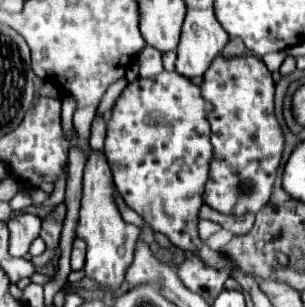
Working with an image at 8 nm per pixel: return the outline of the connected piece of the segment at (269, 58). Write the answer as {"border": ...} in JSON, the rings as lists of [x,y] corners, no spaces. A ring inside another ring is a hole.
{"border":[[[281,50],[281,52],[271,52],[271,54],[265,54],[265,56],[263,56],[263,62],[265,62],[265,66],[267,66],[271,72],[277,70],[283,60],[285,60],[285,52],[283,52],[283,50]]]}

